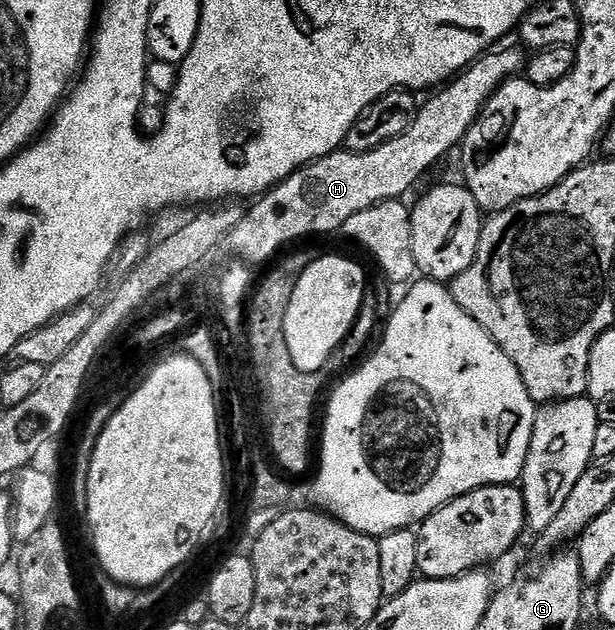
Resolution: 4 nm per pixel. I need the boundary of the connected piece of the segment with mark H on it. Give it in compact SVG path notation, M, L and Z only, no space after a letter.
M519 46L516 47L508 47L505 51L500 51L501 49L492 49L487 53L480 56L476 62L470 64L468 67L465 67L463 71L459 72L445 86L443 89L437 90L435 92L436 95L433 99L428 99L419 104L418 110L416 112L416 119L412 123L412 127L410 129L406 129L406 133L402 133L398 137L394 137L390 141L386 141L386 145L378 145L378 149L374 149L373 151L367 151L366 153L353 153L352 151L345 151L343 149L339 151L335 151L334 153L330 153L326 157L322 157L321 159L315 159L313 163L307 163L302 169L298 169L291 175L290 178L284 179L281 183L276 184L275 187L272 188L271 191L259 196L255 200L256 203L253 207L249 206L247 210L244 212L244 216L242 217L242 221L238 221L238 225L234 225L234 229L228 235L226 240L226 247L229 247L230 250L236 254L235 258L237 260L243 261L249 265L257 265L256 263L264 263L268 258L271 257L272 254L275 253L279 247L284 247L287 243L292 243L295 239L300 239L303 235L328 235L331 231L339 232L346 221L350 221L350 217L354 217L354 213L362 213L362 209L370 209L374 205L378 205L379 203L384 203L387 199L398 199L403 200L405 198L404 194L407 193L408 190L411 189L412 186L415 185L416 182L419 181L420 178L423 177L424 174L427 173L428 170L431 169L432 166L435 165L439 159L444 159L448 154L455 152L457 148L463 144L464 138L466 137L466 133L471 127L474 125L474 121L480 116L480 110L483 109L484 106L488 103L488 98L492 96L503 83L507 83L509 79L519 76L521 72L525 70L526 67L526 55L523 50Z

